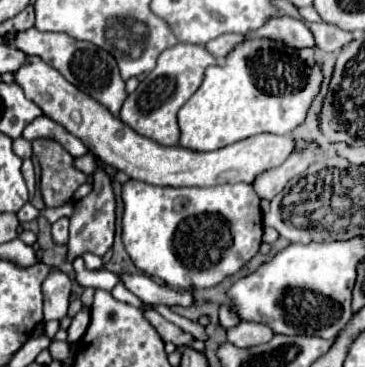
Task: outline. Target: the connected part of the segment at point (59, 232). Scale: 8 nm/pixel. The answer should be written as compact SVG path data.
M61 217L61 219L57 219L55 223L53 223L53 239L57 241L57 243L61 243L61 245L65 245L67 243L67 233L69 233L69 219L67 217Z

